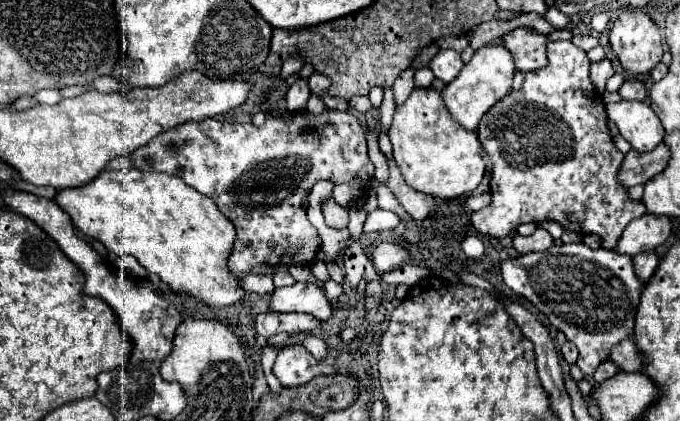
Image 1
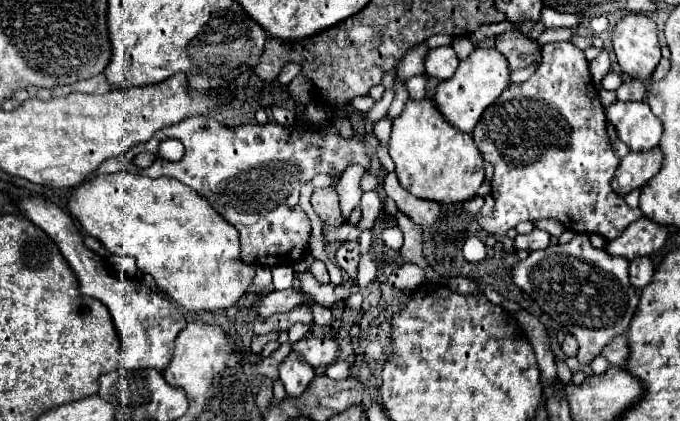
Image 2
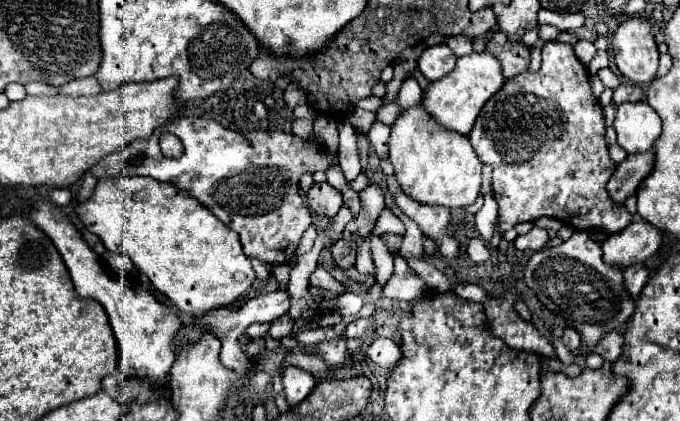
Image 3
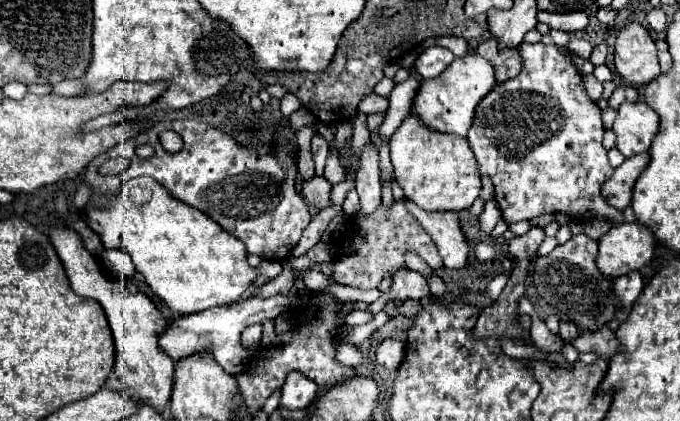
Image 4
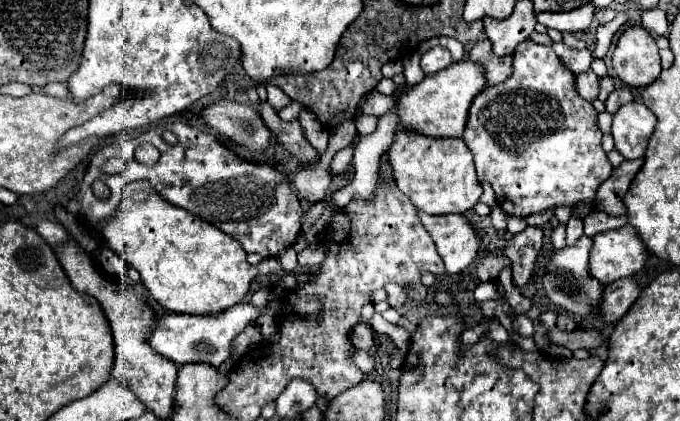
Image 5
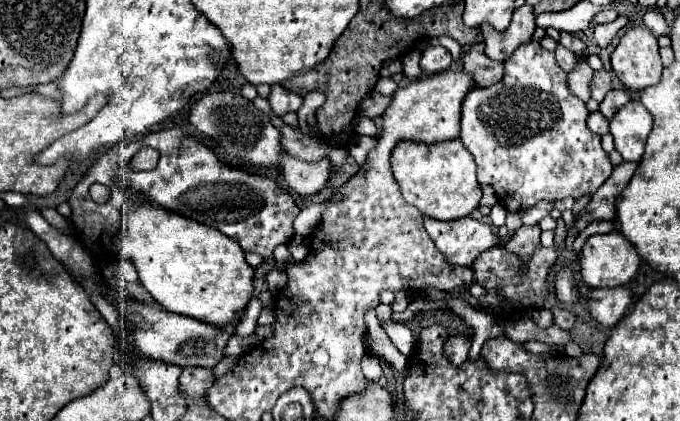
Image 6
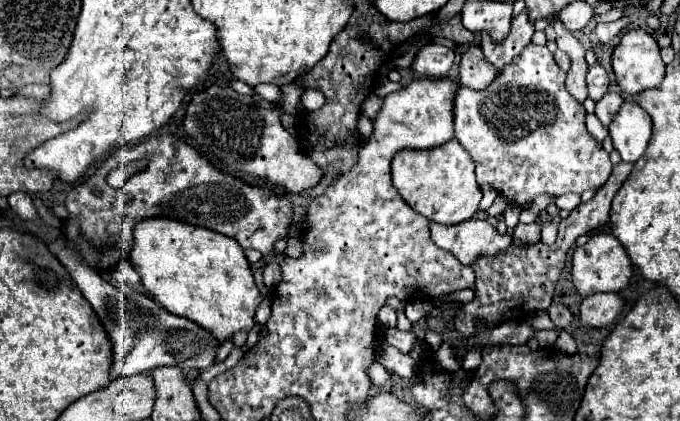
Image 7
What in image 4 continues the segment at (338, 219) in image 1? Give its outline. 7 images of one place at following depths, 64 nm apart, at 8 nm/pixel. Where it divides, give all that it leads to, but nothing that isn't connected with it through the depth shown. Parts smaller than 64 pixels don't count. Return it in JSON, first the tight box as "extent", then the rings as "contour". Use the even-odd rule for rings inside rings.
{"extent":[302,176,332,210],"contour":[[[314,176],[310,182],[302,184],[302,196],[306,198],[308,204],[312,204],[318,210],[330,204],[330,194],[332,194],[332,186],[326,182],[326,178]]]}

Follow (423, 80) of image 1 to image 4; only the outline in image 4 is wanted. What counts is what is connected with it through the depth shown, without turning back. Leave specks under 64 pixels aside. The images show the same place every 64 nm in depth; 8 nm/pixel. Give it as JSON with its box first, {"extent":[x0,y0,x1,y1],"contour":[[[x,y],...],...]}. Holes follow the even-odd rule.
{"extent":[380,76,418,142],"contour":[[[412,76],[408,78],[406,82],[402,84],[396,84],[392,94],[390,94],[390,108],[386,112],[386,120],[384,124],[380,126],[380,134],[382,134],[382,140],[388,142],[390,140],[390,134],[398,128],[398,124],[410,114],[410,108],[412,108],[412,100],[414,100],[414,94],[418,92],[418,80]]]}

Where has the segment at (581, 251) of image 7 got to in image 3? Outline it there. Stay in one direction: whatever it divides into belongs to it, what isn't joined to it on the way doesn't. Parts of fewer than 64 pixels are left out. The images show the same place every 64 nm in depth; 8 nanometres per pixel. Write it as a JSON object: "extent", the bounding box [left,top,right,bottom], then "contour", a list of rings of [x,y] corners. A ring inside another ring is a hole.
{"extent":[602,220,662,266],"contour":[[[636,220],[624,228],[624,232],[612,234],[602,242],[604,262],[630,266],[646,262],[662,242],[662,230],[648,224],[646,220]]]}

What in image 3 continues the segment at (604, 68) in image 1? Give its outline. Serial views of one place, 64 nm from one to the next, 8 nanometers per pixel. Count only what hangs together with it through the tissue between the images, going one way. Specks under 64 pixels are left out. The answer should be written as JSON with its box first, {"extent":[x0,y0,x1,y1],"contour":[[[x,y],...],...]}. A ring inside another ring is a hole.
{"extent":[588,50,608,74],"contour":[[[598,50],[596,52],[596,56],[592,58],[592,62],[588,64],[588,70],[590,70],[590,74],[598,74],[598,70],[600,68],[606,68],[608,66],[608,54],[606,54],[606,50]]]}

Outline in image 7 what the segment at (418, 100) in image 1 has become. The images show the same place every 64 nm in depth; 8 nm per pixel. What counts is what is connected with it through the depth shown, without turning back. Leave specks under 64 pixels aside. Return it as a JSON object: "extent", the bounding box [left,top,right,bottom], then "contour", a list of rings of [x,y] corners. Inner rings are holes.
{"extent":[392,140,482,224],"contour":[[[458,140],[426,150],[408,148],[406,152],[396,152],[392,158],[392,182],[408,206],[440,224],[460,224],[472,218],[482,200],[482,192],[474,176],[474,162]]]}

